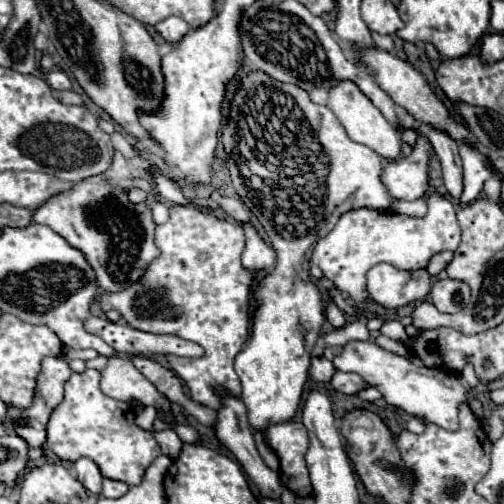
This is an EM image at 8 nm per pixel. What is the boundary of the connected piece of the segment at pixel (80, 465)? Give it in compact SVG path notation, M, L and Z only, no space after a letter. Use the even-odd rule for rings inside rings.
M77 459L73 465L71 465L73 473L77 475L77 479L85 485L87 491L91 493L101 493L101 483L103 483L103 475L101 475L101 469L97 467L97 463L93 459Z

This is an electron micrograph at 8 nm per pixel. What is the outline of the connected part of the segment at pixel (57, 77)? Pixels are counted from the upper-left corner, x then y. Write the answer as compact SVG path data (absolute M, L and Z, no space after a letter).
M51 69L47 73L47 81L53 89L71 89L71 81L65 75L65 71L61 71L61 69Z

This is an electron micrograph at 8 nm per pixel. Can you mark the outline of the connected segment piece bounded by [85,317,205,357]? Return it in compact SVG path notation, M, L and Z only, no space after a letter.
M89 317L89 321L85 321L85 329L89 329L89 333L109 343L119 355L203 357L205 353L201 345L193 341L185 341L177 335L155 335L155 333L133 329L127 323L113 323L109 319Z

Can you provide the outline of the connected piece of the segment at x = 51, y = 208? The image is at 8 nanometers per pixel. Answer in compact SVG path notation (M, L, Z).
M79 181L75 183L69 191L61 191L51 195L41 207L33 211L33 221L41 225L49 225L53 231L57 231L61 237L69 241L69 245L81 249L85 257L89 257L91 267L97 273L97 283L103 291L107 293L117 293L133 283L137 283L143 273L147 271L149 263L159 255L159 249L155 245L155 223L151 219L151 205L133 205L125 197L123 185L101 181L101 183L89 183L89 181Z

